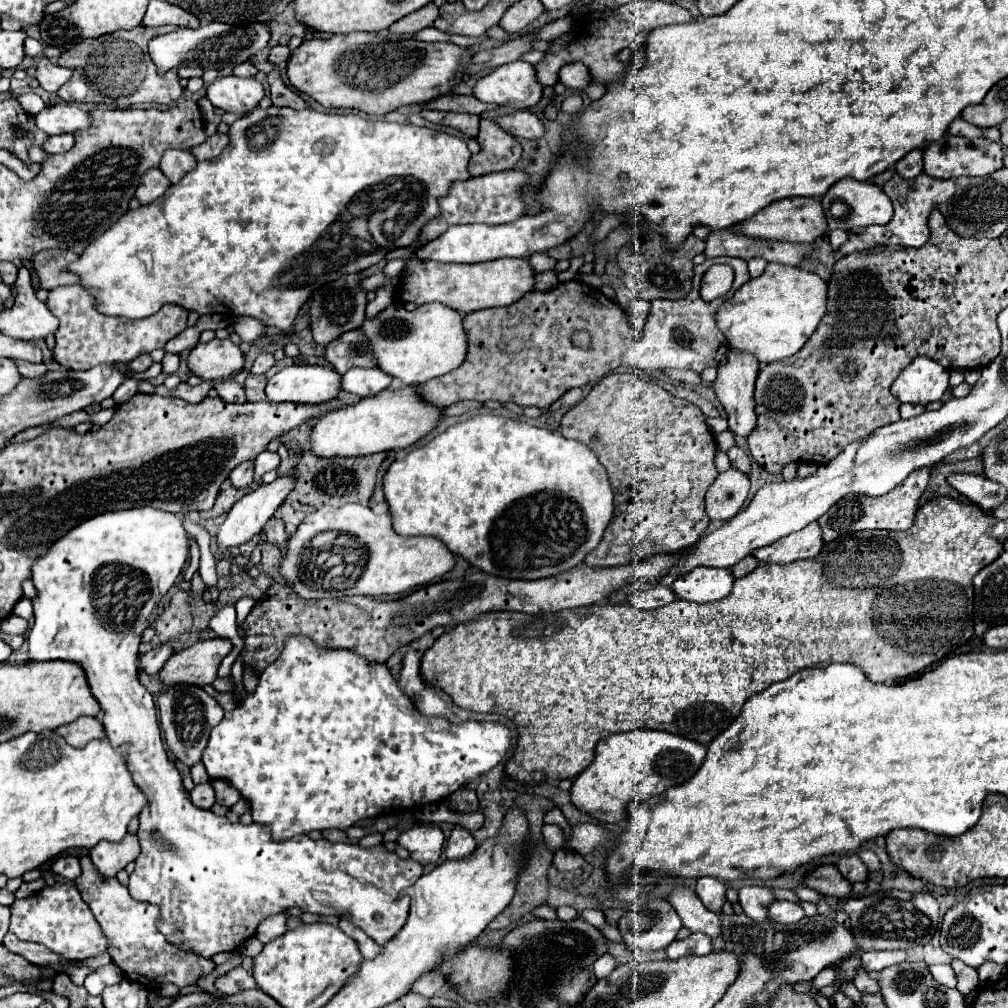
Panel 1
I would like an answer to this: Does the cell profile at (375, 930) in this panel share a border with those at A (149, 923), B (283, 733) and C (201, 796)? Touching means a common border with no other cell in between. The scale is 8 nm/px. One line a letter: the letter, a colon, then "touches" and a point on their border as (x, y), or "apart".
A: touches (162, 931)
B: touches (270, 834)
C: touches (195, 804)

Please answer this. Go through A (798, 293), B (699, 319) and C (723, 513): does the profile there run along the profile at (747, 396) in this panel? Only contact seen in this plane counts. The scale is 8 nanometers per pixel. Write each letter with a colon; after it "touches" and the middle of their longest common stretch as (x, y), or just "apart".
A: touches (746, 353)
B: touches (723, 358)
C: apart

